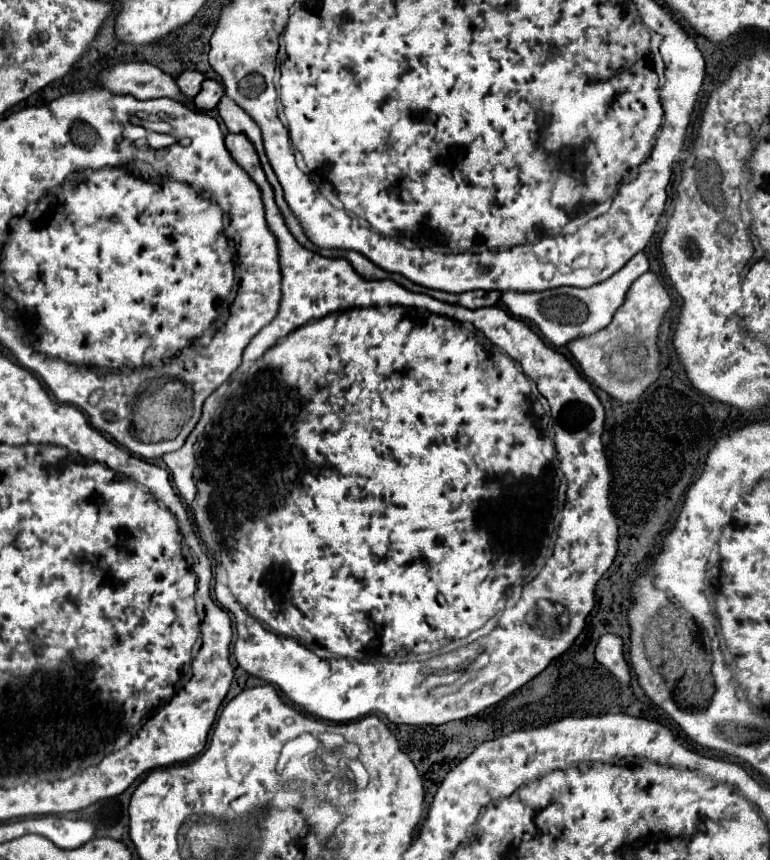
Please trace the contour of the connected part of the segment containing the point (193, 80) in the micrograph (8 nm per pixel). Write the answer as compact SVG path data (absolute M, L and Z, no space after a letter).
M184 70L176 78L176 84L184 92L186 98L194 98L200 92L200 86L202 86L204 80L206 80L206 76L202 72L198 72L198 70Z

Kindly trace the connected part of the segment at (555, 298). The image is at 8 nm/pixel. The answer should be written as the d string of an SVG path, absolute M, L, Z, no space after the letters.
M638 252L630 258L630 262L618 270L608 280L594 284L590 288L556 288L556 290L542 290L542 292L502 292L502 302L510 310L512 316L530 322L550 344L566 346L570 340L594 334L610 324L614 312L624 302L626 290L630 284L648 272L648 258L644 252Z

